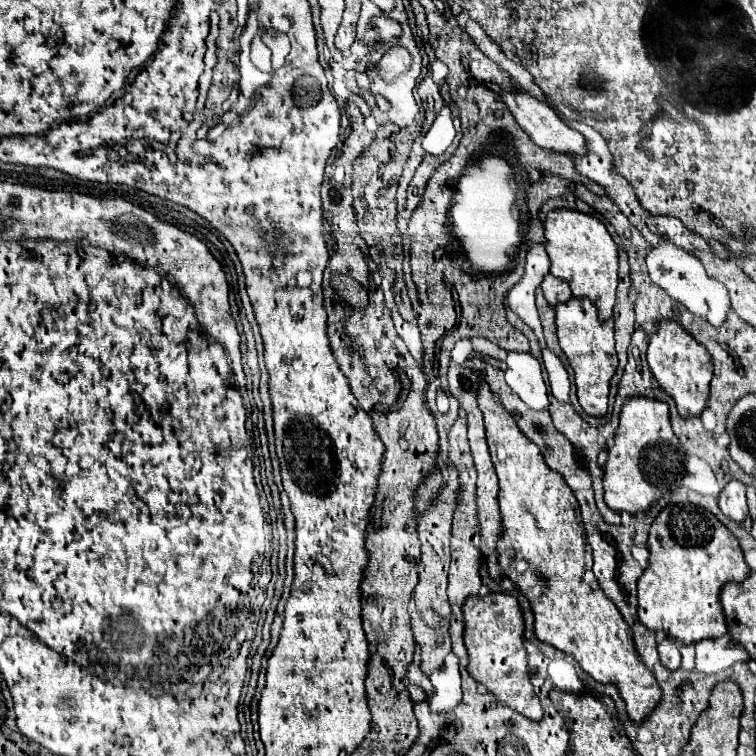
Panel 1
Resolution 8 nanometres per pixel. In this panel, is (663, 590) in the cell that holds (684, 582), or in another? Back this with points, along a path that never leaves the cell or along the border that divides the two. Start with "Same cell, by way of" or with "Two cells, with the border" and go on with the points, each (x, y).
Same cell, by way of (673, 587)

